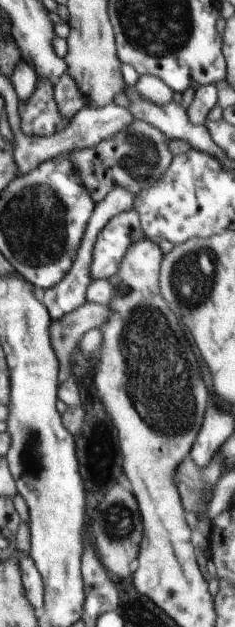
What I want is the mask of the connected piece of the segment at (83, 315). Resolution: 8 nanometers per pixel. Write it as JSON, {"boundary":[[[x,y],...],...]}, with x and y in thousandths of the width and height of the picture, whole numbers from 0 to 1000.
{"boundary":[[[366,482],[332,493],[272,502],[260,510],[226,510],[213,523],[226,555],[260,576],[255,608],[272,611],[311,595],[311,569],[345,539],[400,523],[430,523],[455,510],[464,490]]]}

